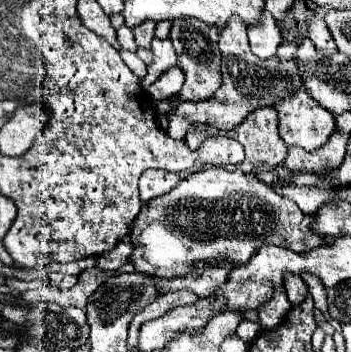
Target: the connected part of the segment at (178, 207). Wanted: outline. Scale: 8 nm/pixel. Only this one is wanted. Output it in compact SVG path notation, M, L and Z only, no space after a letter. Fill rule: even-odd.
M209 168L187 176L171 192L157 196L143 206L137 220L133 220L129 228L129 238L133 244L131 258L145 258L145 272L149 276L169 280L187 274L191 264L197 260L229 258L237 264L245 264L249 256L261 248L261 244L277 244L295 252L307 252L329 242L327 236L311 230L313 216L315 214L303 214L293 200L277 194L271 186L263 184L253 174L245 174L241 170L227 172L225 168Z

